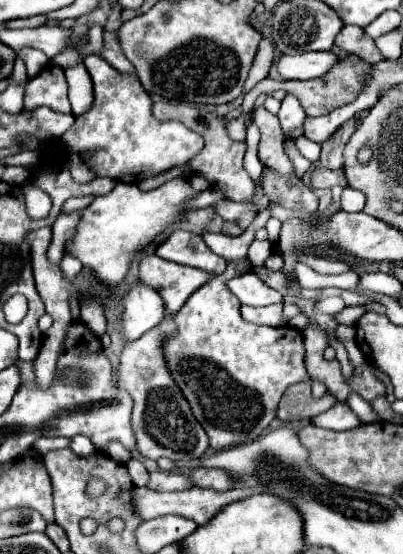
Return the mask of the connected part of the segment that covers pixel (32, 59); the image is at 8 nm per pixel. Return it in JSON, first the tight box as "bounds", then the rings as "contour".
{"bounds":[18,48,48,76],"contour":[[[24,48],[24,50],[18,50],[18,56],[24,60],[26,68],[28,68],[28,76],[36,76],[46,64],[48,64],[48,58],[36,50],[36,48]]]}

